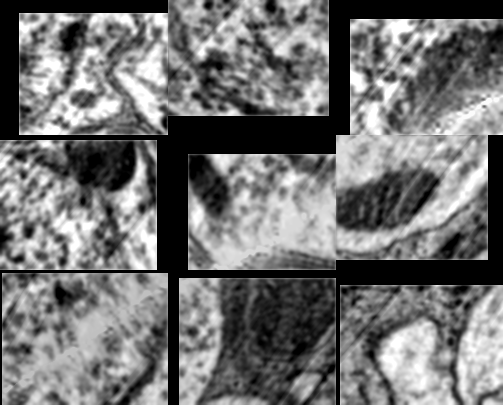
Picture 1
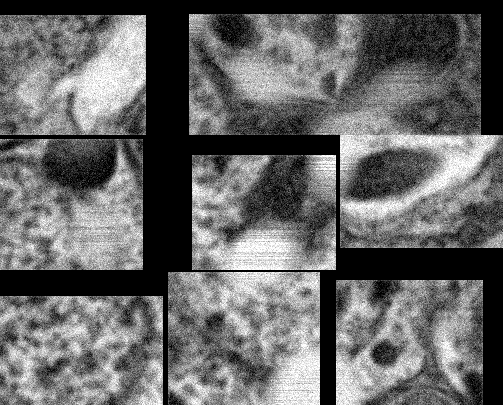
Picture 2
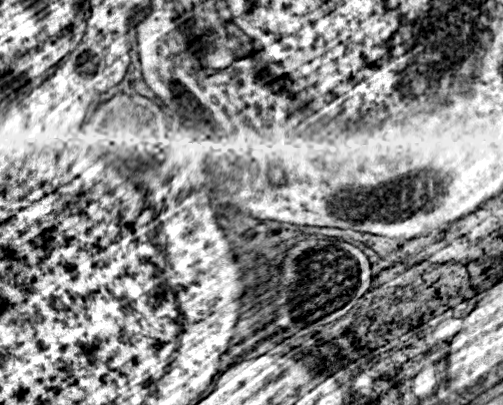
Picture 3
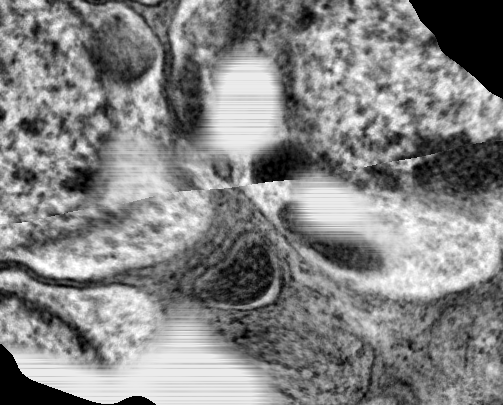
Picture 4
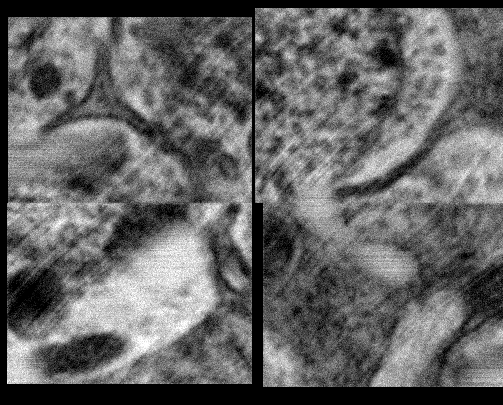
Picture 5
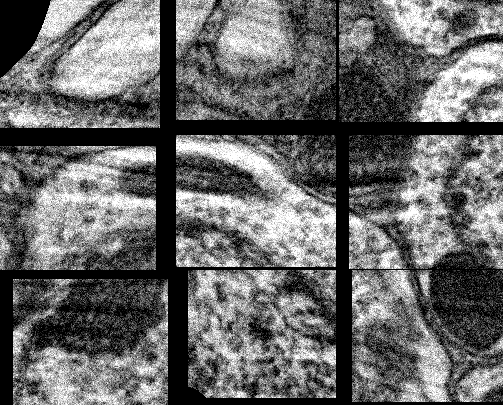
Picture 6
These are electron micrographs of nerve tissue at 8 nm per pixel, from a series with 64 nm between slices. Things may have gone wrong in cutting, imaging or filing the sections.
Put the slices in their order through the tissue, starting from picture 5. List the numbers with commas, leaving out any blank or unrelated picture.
5, 4, 3, 2, 1, 6

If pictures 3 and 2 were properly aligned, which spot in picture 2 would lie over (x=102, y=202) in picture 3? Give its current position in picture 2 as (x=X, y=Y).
(x=50, y=209)

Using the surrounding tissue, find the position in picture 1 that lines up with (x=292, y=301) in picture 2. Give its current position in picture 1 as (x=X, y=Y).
(x=286, y=53)

